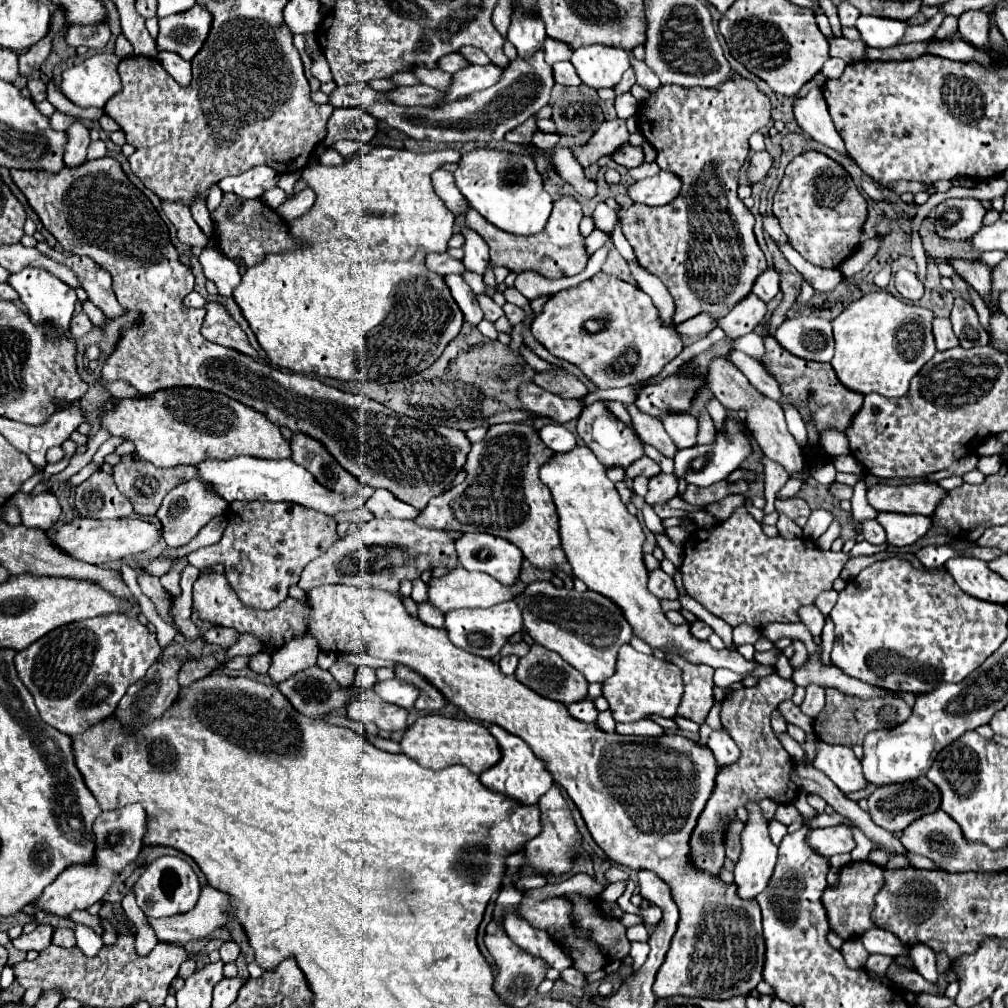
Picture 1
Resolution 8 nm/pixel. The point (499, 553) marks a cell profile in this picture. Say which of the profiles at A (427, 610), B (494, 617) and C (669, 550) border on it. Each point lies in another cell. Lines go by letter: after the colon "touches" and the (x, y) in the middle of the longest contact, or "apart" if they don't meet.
A: apart
B: apart
C: apart

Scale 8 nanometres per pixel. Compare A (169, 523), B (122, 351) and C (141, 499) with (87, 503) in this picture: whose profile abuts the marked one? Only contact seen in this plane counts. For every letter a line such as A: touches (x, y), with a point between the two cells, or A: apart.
A: apart
B: apart
C: touches (121, 493)

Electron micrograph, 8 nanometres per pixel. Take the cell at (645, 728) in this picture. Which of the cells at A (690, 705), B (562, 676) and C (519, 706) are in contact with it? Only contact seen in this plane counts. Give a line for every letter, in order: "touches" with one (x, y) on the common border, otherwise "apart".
A: apart
B: apart
C: touches (640, 735)

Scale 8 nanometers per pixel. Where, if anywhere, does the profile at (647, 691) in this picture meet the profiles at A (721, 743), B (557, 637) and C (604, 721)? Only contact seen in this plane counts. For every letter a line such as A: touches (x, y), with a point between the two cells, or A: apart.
A: apart
B: touches (616, 663)
C: touches (612, 715)

